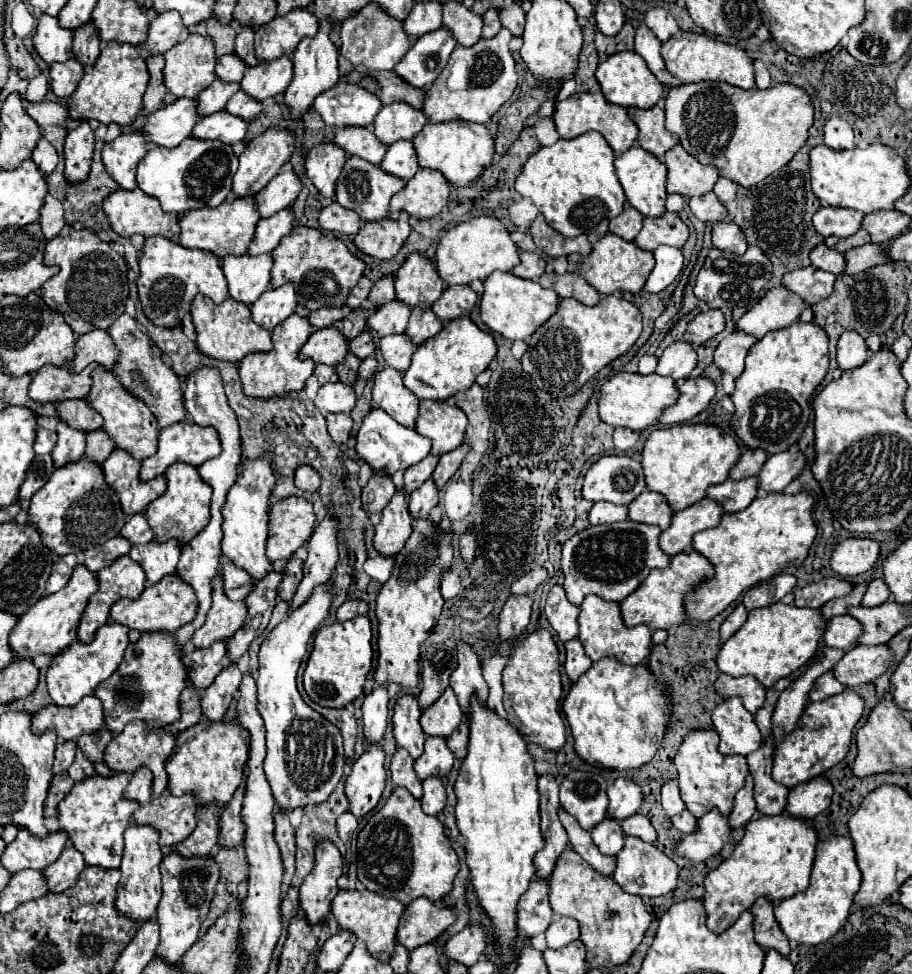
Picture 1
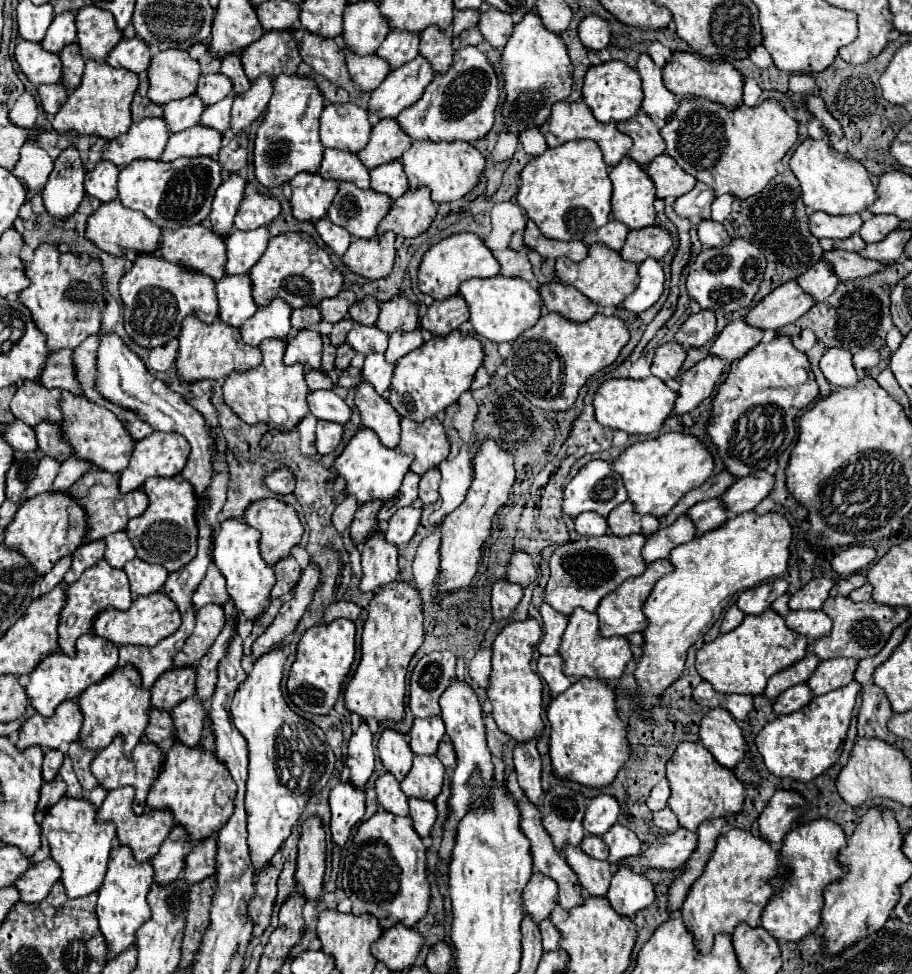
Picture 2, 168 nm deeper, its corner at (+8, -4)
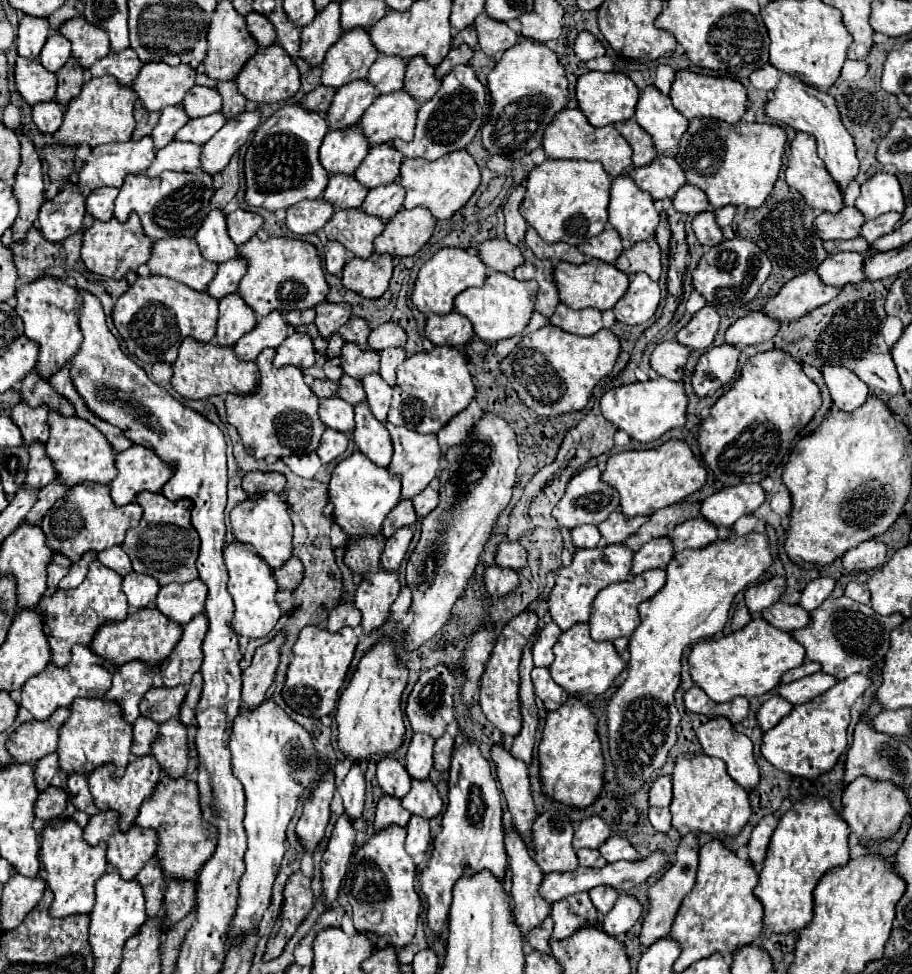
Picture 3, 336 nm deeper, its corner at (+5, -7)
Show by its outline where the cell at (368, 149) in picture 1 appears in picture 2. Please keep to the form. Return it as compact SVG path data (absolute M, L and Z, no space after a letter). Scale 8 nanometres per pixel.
M333 148L325 150L319 174L325 180L353 182L361 190L369 188L369 170L357 160L357 156L349 156L349 152L337 152Z

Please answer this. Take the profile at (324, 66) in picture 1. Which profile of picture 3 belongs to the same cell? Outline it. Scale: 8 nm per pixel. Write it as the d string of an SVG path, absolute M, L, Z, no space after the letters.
M300 103L284 105L270 119L260 123L244 157L246 203L278 211L302 199L318 199L328 183L328 171L320 167L318 159L318 147L326 133L326 119Z

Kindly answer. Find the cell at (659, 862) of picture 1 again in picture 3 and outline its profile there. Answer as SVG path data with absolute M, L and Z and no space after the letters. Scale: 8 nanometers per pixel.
M620 893L616 905L608 915L604 915L602 927L612 937L622 937L640 917L642 917L642 903L634 895Z

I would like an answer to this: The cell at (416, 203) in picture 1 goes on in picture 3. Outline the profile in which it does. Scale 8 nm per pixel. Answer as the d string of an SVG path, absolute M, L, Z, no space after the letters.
M426 207L400 209L374 239L374 251L398 257L414 255L432 237L434 225L436 219Z

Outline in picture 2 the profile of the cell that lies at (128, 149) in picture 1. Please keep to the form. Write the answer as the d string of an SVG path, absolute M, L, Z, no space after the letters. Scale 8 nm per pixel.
M99 162L97 168L85 176L85 192L91 198L97 198L99 202L111 202L117 198L117 176L119 168L113 168L113 164Z

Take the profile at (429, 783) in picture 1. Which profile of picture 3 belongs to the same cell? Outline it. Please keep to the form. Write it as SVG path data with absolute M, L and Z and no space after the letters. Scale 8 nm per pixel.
M412 815L408 821L408 837L406 837L406 851L416 857L420 853L424 853L430 845L430 823L428 819L420 819L418 815Z

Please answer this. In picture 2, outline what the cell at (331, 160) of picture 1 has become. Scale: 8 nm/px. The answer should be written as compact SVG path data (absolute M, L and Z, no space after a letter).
M301 174L291 180L291 212L295 220L317 222L325 218L339 184L321 180L319 174Z

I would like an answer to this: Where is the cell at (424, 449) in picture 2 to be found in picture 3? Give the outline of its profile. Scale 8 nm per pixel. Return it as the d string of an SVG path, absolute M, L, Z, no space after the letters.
M386 423L386 429L390 431L392 443L394 443L394 457L388 465L392 473L402 475L402 499L412 499L418 495L424 487L430 485L430 481L440 471L440 445L436 441L436 435L420 435L416 431L410 431L406 427L396 427L392 423Z

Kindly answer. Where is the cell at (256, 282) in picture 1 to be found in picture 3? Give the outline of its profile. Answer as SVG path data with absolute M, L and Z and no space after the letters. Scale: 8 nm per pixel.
M238 293L220 299L220 317L216 339L220 345L234 345L246 331L256 325L256 313L240 299Z

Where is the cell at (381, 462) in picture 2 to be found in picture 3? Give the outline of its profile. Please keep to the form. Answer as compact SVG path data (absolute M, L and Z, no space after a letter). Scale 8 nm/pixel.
M354 451L350 457L342 459L334 471L328 485L330 503L334 505L334 521L348 533L348 537L376 535L382 529L382 521L400 501L400 479L388 471L388 467L376 467L366 455Z

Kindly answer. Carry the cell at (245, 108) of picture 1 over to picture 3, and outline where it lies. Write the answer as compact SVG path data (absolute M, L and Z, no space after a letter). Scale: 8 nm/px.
M218 111L214 115L206 115L200 119L190 119L178 133L176 139L180 141L192 141L192 143L206 143L208 139L214 137L216 131L222 129L222 125L226 123L224 115Z

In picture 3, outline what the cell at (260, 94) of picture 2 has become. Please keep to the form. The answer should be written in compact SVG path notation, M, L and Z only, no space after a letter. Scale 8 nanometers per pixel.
M242 111L236 119L230 119L202 151L202 169L210 175L222 171L232 155L246 143L248 135L260 125L260 111Z

